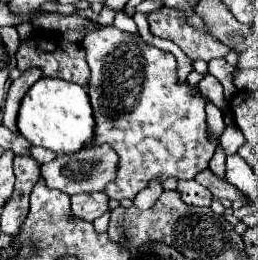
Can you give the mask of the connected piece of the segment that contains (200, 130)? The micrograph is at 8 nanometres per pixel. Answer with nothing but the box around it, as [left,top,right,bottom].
[82,24,216,200]

